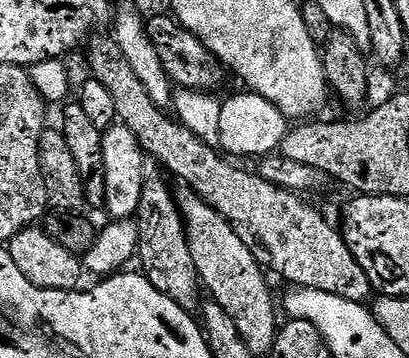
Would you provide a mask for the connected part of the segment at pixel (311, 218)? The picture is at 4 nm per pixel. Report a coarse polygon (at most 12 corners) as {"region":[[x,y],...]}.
{"region":[[115,40],[86,44],[118,122],[287,285],[366,304],[369,277],[296,192],[166,119]]}

